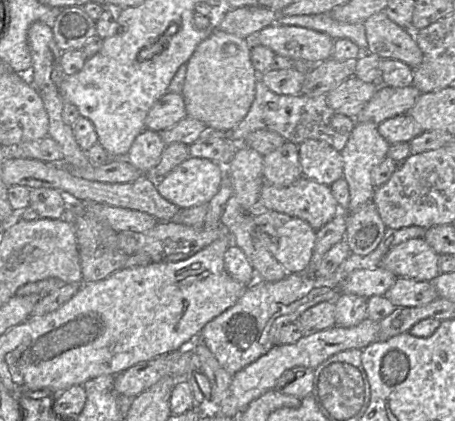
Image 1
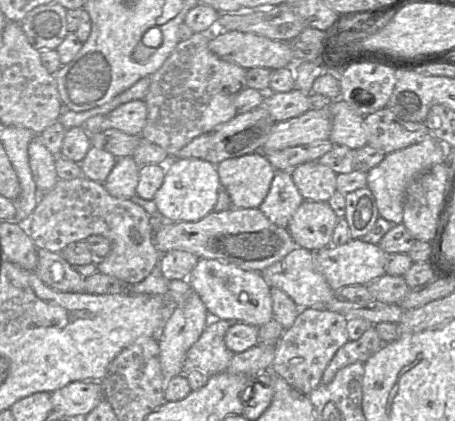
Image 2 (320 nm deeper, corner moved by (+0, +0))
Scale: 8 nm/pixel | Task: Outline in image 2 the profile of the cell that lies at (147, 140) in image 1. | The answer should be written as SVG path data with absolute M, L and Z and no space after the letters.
M132 157L118 158L103 185L111 196L119 199L131 199L137 195L139 170L140 165Z

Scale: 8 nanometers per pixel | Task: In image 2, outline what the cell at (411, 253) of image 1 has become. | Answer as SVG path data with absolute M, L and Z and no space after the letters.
M361 239L315 252L319 271L334 291L350 285L368 285L385 275L385 252Z

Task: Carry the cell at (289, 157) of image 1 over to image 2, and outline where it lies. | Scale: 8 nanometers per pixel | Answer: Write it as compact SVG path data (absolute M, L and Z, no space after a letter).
M275 169L269 192L259 210L274 224L287 228L304 198L293 182L291 171Z

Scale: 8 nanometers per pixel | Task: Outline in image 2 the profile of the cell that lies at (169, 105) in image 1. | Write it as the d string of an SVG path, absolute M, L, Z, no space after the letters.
M132 100L118 106L107 115L109 128L128 135L140 136L146 125L147 113L144 100Z

